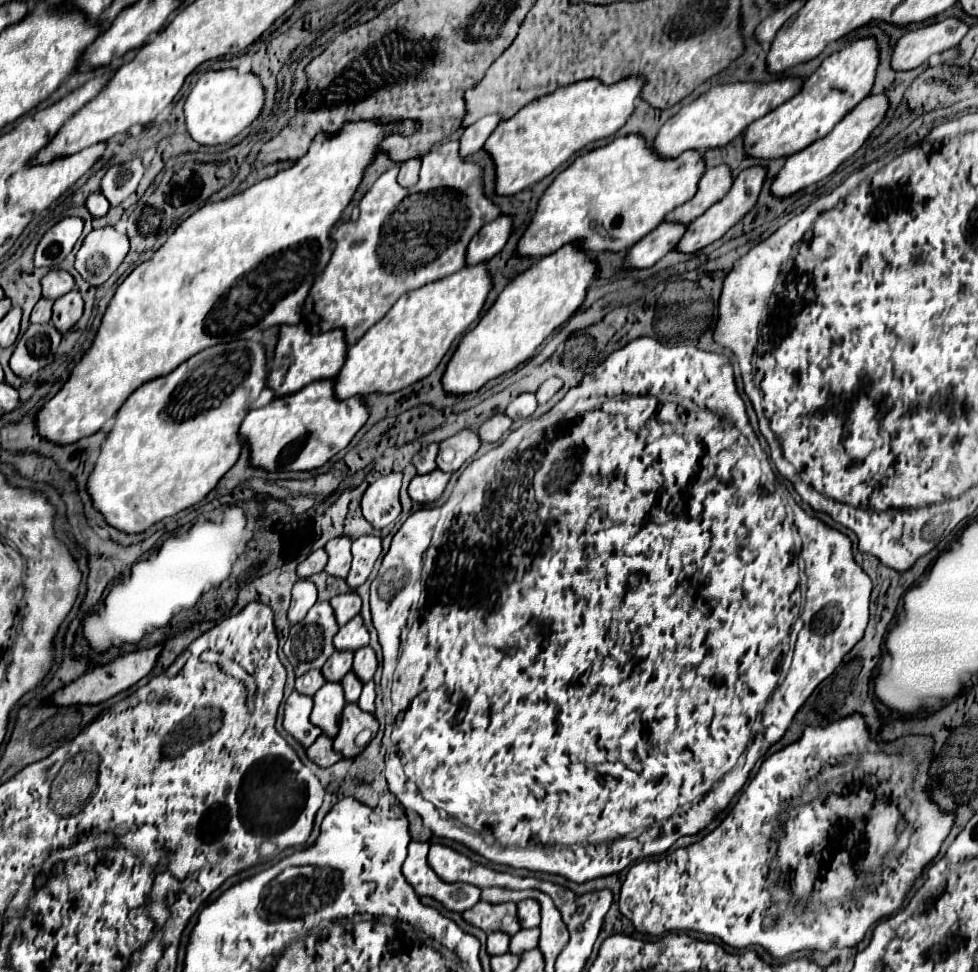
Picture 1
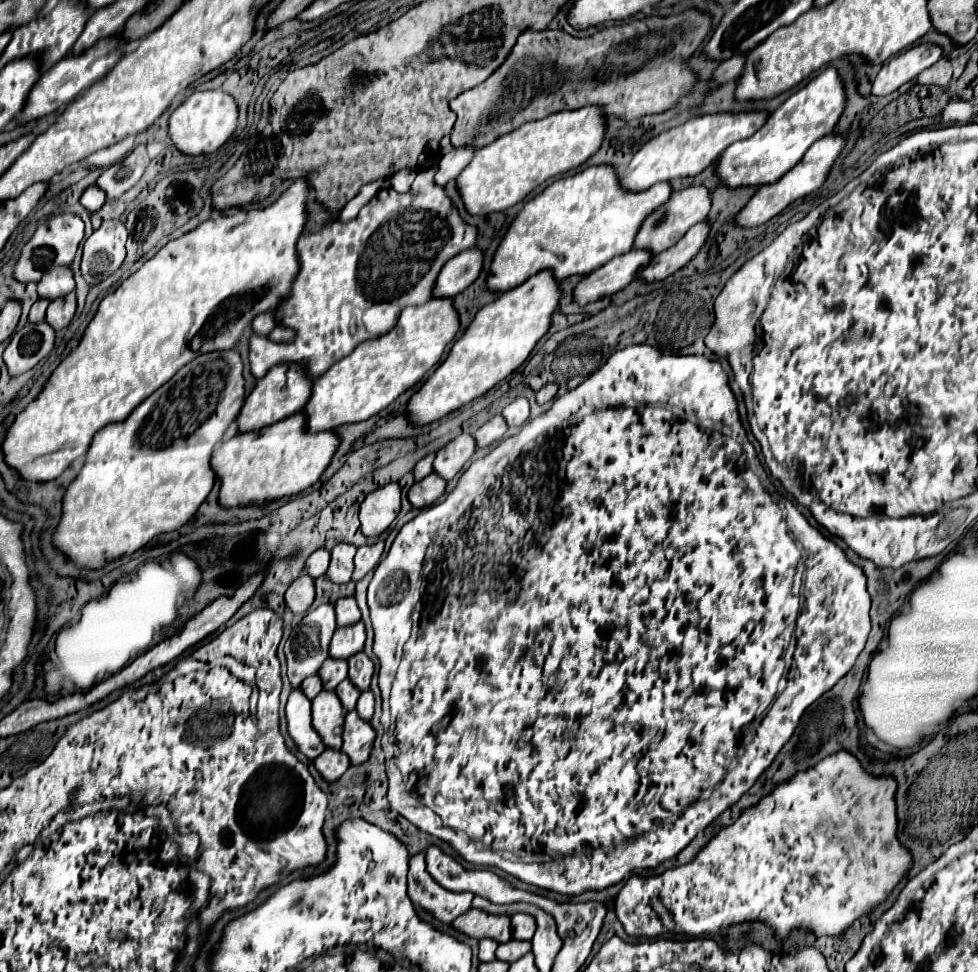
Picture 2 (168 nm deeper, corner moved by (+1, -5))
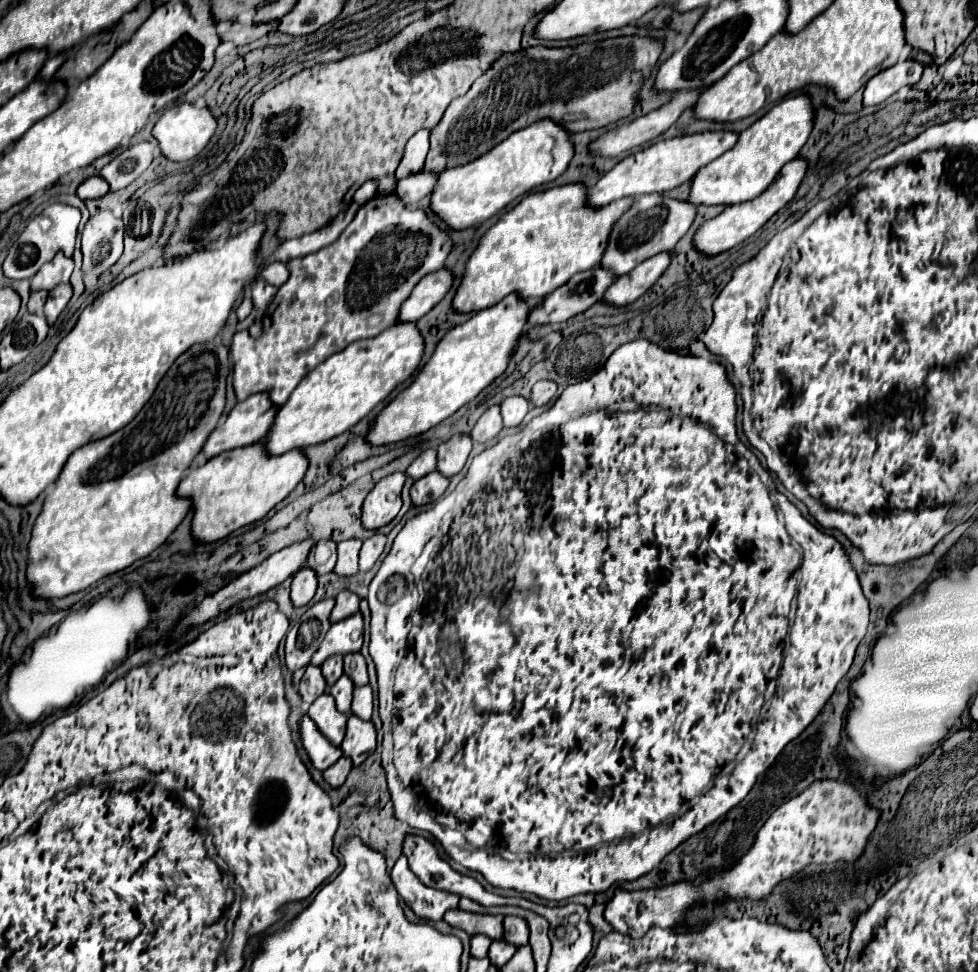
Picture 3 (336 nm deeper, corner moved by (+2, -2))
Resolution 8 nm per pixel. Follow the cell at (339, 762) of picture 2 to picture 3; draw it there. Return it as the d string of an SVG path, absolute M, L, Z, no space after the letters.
M341 756L333 766L329 766L329 768L323 772L323 778L325 778L325 782L327 782L329 786L337 788L339 784L343 784L343 782L345 782L345 778L347 778L349 770L351 770L351 760Z

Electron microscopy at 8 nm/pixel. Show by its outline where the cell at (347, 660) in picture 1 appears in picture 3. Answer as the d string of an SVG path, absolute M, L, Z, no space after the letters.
M331 656L323 662L321 666L323 676L327 680L327 686L331 688L331 684L335 684L341 676L343 676L343 656Z

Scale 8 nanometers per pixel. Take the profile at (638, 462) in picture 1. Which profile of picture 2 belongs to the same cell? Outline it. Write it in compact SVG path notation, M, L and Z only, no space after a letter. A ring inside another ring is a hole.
M630 345L622 351L612 353L604 367L600 367L596 373L586 377L576 389L572 389L572 391L564 393L560 399L556 399L554 405L544 415L528 421L520 429L520 433L516 433L512 437L506 437L484 459L472 461L472 465L464 471L464 475L459 478L456 487L442 503L439 502L428 509L424 509L418 517L414 517L412 521L408 521L400 529L400 533L396 535L388 555L382 559L384 563L380 563L376 567L374 577L368 585L368 607L370 607L372 627L374 627L374 651L376 651L380 662L378 685L382 698L381 719L383 724L391 724L390 713L392 713L394 737L396 737L396 741L394 741L394 745L396 745L394 763L390 759L388 767L386 767L386 773L388 773L388 779L390 779L387 799L393 811L400 813L402 817L406 817L418 829L450 843L454 847L454 851L464 861L468 861L476 867L488 867L488 865L498 867L504 873L508 873L508 875L512 875L512 877L516 877L516 879L520 879L528 885L534 885L534 887L540 887L540 889L546 889L546 891L556 891L556 893L562 893L562 895L580 895L584 891L600 891L600 889L612 887L612 885L620 883L624 877L630 877L632 873L636 873L640 869L654 869L662 861L676 857L702 829L706 829L720 813L724 813L730 805L734 805L756 783L756 779L766 771L766 767L770 767L770 763L774 761L778 751L792 737L794 727L798 725L798 719L804 715L804 711L818 697L822 697L826 691L830 691L836 685L838 679L842 679L846 675L846 671L854 665L856 657L864 649L868 633L870 633L870 615L868 615L870 595L866 591L866 575L862 573L862 569L856 567L854 563L850 563L848 557L844 555L844 551L834 541L826 539L818 529L814 529L806 521L805 516L801 514L797 506L793 504L793 507L790 507L792 505L790 500L780 495L780 493L776 493L776 487L768 479L768 473L764 471L765 469L760 465L760 461L754 455L744 453L743 443L746 435L747 433L744 431L742 423L740 423L740 417L738 417L736 397L734 397L734 393L728 385L728 375L722 369L720 361L712 361L712 359L704 359L704 357L660 353L656 347L650 347L650 345ZM686 417L696 417L696 421L692 423ZM704 427L712 427L712 431L704 429ZM718 431L722 431L722 433L718 433ZM746 457L748 457L748 463L752 463L752 461L756 463L756 465L748 465L750 471L746 469ZM786 523L788 523L788 526ZM426 547L428 547L428 551L426 551ZM420 567L422 567L422 573L420 573ZM806 579L808 579L808 583L812 584L805 584ZM412 607L414 607L414 611L412 611ZM416 617L418 617L418 623L416 623ZM411 630L412 637L409 637ZM728 637L730 637L730 643L728 643ZM793 637L796 639L794 651L796 655L793 654L790 669L785 673L784 651L790 645ZM404 639L406 639L406 643L404 643ZM732 639L734 639L734 643L732 643ZM402 647L404 647L404 651L402 651ZM732 651L736 653L734 663L740 663L738 667L732 667L732 657L730 657ZM397 668L398 677L394 679ZM798 669L804 671L802 677L800 677ZM784 675L787 677L786 689L778 694L778 681ZM393 681L394 687L392 687ZM391 688L392 695L390 695ZM686 719L688 719L688 723L686 723ZM398 767L400 767L400 771L398 771ZM400 773L404 775L404 781L402 781ZM420 781L436 781L436 793L428 793L428 785L420 785ZM404 783L408 783L408 791L406 791Z

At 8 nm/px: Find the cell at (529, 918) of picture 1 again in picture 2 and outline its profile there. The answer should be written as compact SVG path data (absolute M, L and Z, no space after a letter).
M518 913L518 915L512 915L512 935L514 939L520 939L520 941L530 941L534 931L536 931L536 923L530 915L524 915L524 913Z

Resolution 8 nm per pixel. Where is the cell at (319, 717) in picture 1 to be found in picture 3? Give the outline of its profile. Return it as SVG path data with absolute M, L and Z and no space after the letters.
M321 694L309 708L307 712L311 720L317 724L321 734L331 740L333 746L341 746L341 740L345 736L345 724L347 724L347 714L341 714L335 708L333 696L331 694Z

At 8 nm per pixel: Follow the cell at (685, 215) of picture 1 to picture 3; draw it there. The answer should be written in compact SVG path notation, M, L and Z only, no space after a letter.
M647 194L635 198L631 210L627 210L619 218L619 224L615 224L607 246L607 254L603 256L601 264L605 268L611 268L617 276L623 276L631 272L639 262L655 256L657 252L673 250L675 244L685 236L685 232L693 224L695 214L697 206L687 200L673 200L663 194Z

